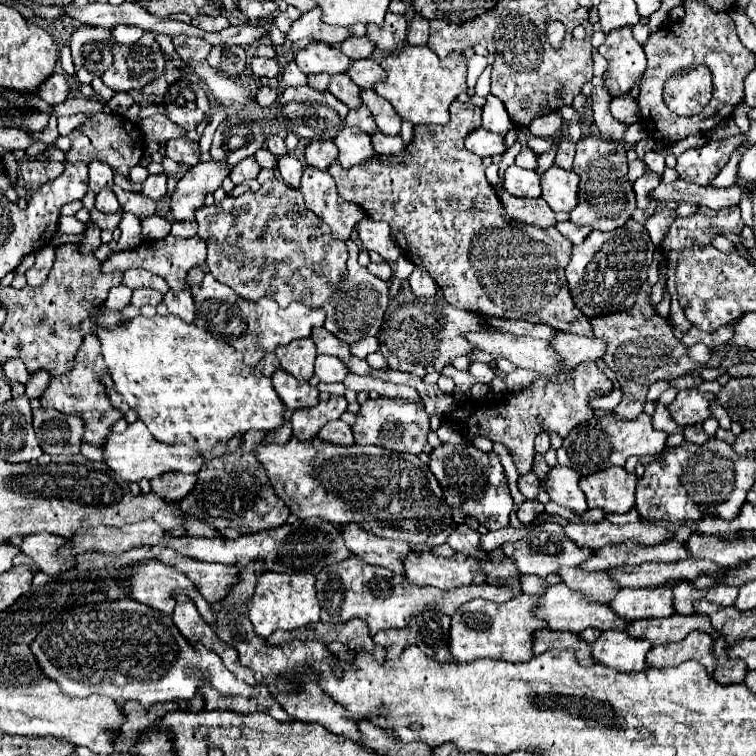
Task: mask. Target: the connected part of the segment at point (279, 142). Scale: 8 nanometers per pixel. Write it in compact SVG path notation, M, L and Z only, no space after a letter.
M267 136L265 148L267 148L271 154L275 154L277 158L281 158L281 156L289 154L289 150L287 150L287 146L285 146L283 138L279 138L279 136Z

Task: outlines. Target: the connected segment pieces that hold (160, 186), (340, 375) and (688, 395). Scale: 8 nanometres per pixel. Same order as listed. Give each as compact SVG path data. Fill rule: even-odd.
M155 174L155 176L149 176L143 186L141 186L141 192L145 196L149 196L151 200L161 200L167 192L167 176L165 174Z
M327 354L317 356L317 360L315 360L315 376L319 376L321 382L343 382L347 374L349 374L349 370L339 358L327 356Z
M695 388L691 390L681 390L677 398L671 402L669 412L673 420L681 426L691 426L691 424L701 424L707 418L711 418L709 412L709 402L715 398L711 392L699 392Z

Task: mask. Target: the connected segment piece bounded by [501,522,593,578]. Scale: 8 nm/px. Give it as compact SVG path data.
M547 522L547 524L537 524L523 540L511 544L507 542L505 546L501 546L501 550L511 558L515 560L517 564L517 570L521 574L535 574L539 578L545 578L547 574L553 574L557 572L561 566L581 566L591 554L593 550L585 550L581 546L577 546L575 542L571 542L565 532L563 532L563 526L559 524L553 524L553 522Z

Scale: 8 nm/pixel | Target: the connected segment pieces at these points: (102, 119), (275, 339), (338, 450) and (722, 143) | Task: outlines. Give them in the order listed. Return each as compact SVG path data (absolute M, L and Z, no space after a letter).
M93 114L85 124L75 128L69 134L69 138L71 138L71 150L67 152L67 162L85 162L85 164L95 160L109 162L109 166L115 172L129 176L129 170L137 166L143 158L145 138L139 126L119 114Z
M205 274L203 284L201 286L193 286L191 292L193 292L195 308L197 308L195 310L195 324L199 328L207 330L213 338L217 338L221 342L227 342L235 350L243 352L247 366L257 366L259 360L267 352L273 352L277 346L285 346L285 344L289 344L291 340L297 340L297 338L309 338L311 336L311 330L317 328L317 326L323 326L323 322L325 322L325 310L321 310L321 308L319 310L313 310L313 308L303 306L301 302L291 302L287 308L281 308L273 298L267 298L267 296L261 298L261 300L257 300L257 302L243 300L229 286L217 282L211 274Z
M291 438L285 446L259 444L255 456L263 462L275 494L289 506L291 514L297 514L301 520L319 516L341 526L357 522L369 532L377 532L377 536L405 540L409 544L423 544L427 538L447 530L453 522L451 506L445 502L437 478L415 454L399 454L381 446L329 446L329 442L297 442L297 438Z
M737 134L725 140L707 142L695 150L687 150L677 158L677 172L685 182L707 186L729 162L731 154L745 142L747 138L743 134Z

